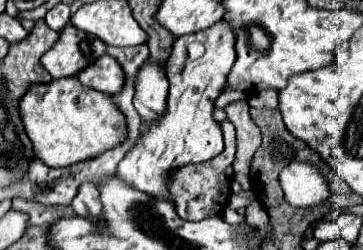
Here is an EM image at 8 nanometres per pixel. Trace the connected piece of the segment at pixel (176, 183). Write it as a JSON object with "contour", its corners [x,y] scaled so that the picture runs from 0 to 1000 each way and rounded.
{"contour":[[[617,480],[606,504],[617,528],[617,608],[584,640],[567,640],[562,656],[518,656],[518,672],[501,672],[496,688],[485,688],[485,704],[474,704],[474,800],[501,880],[545,888],[579,864],[606,864],[606,848],[617,848],[617,832],[628,824],[639,648],[650,616],[650,528],[628,480]]]}

